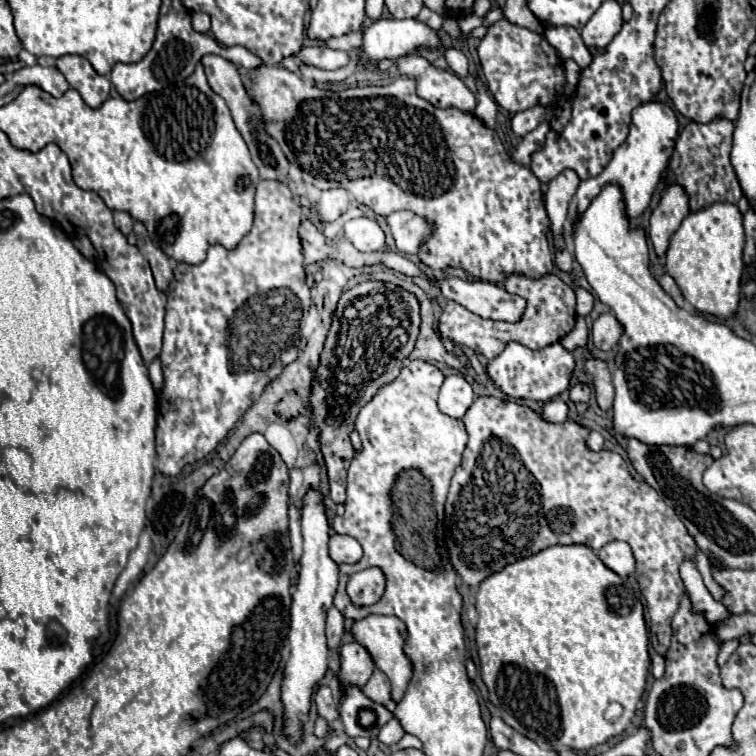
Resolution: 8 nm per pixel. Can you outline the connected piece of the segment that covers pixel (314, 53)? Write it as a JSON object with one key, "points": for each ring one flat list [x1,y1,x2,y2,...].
{"points":[[306,44,296,54,282,58,282,62,280,62,280,66,284,66,290,72,298,72,300,66,304,66,304,64,316,66,322,70,336,70,336,68,342,68,348,64,348,52,330,50,324,44,316,44,316,46]]}

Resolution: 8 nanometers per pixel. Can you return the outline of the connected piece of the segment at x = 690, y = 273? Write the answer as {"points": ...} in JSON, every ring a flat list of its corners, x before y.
{"points":[[718,202,716,206,696,210,696,214,688,214,682,220,666,252,666,272,678,284,684,300,698,312,706,312,716,318,730,318,740,302,740,280,744,272,742,250,742,214,734,204]]}

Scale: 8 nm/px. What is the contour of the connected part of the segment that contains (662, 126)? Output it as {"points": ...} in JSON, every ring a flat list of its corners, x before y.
{"points":[[648,100,648,102,642,102,640,106,636,106,632,110,630,134,614,150,608,166,598,176,580,182,578,192,576,192,576,212,584,210,584,206,588,206,588,202,592,202,592,198,596,198,596,194,600,194,604,184,612,182,612,184,618,184,624,192,628,216,636,218,638,214,642,214,648,208,650,198,672,156,672,150,674,150,672,138,678,138,678,122,676,122,674,110,668,104,664,104,660,100]]}

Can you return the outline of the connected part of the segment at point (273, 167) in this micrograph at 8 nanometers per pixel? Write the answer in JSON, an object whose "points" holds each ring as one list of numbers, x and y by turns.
{"points":[[206,54,206,56,202,56,200,64,204,66,204,72,206,72,206,78,208,78,210,88,212,88,218,96,222,96,222,98,226,100,226,104,228,104,228,108,230,108,230,112,232,112,234,124,236,124,238,132,242,134,244,142,248,144,248,150,250,150,250,154,252,154,252,160,254,160,256,168,260,170,260,178,284,182,286,176,288,176,290,162,286,160,284,152,280,150,280,144,266,132,260,106,250,98,248,88,246,88,246,80,244,80,244,76,240,74,238,64,226,60,226,58,222,58,222,56,216,56,216,54]]}

